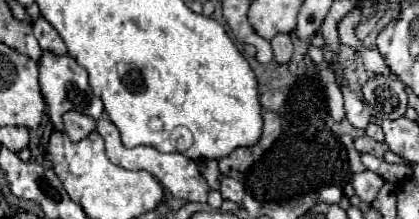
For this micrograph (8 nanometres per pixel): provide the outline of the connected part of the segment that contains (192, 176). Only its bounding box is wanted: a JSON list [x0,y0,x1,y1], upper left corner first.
[95,115,211,203]

